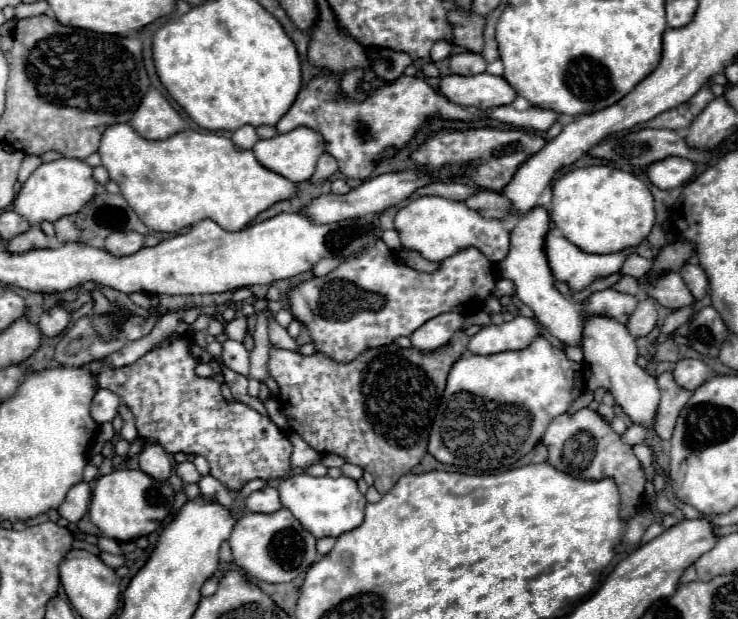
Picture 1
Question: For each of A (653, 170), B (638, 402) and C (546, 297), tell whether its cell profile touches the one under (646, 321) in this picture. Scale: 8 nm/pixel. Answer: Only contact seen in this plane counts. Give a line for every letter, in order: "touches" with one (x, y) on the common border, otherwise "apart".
A: apart
B: touches (629, 332)
C: apart

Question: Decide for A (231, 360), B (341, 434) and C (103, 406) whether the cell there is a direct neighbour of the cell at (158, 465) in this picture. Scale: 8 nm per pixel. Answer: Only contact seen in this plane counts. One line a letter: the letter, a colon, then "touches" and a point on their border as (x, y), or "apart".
A: apart
B: apart
C: apart

